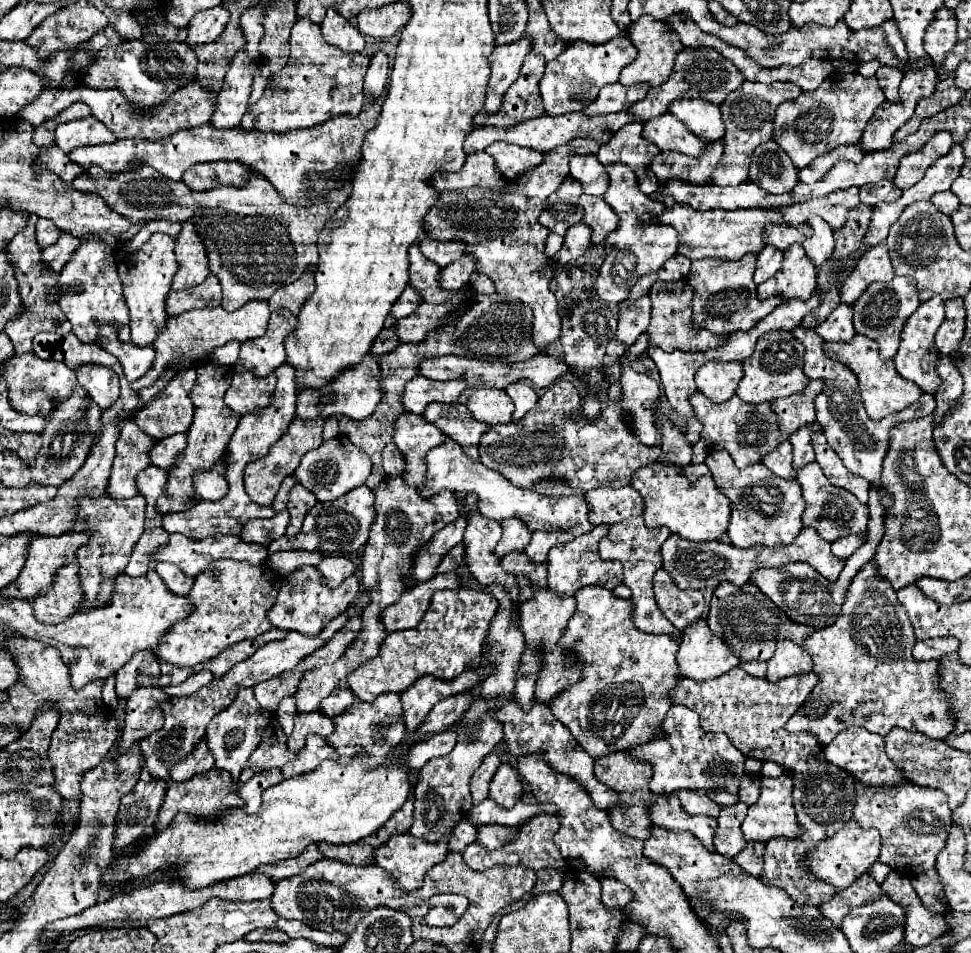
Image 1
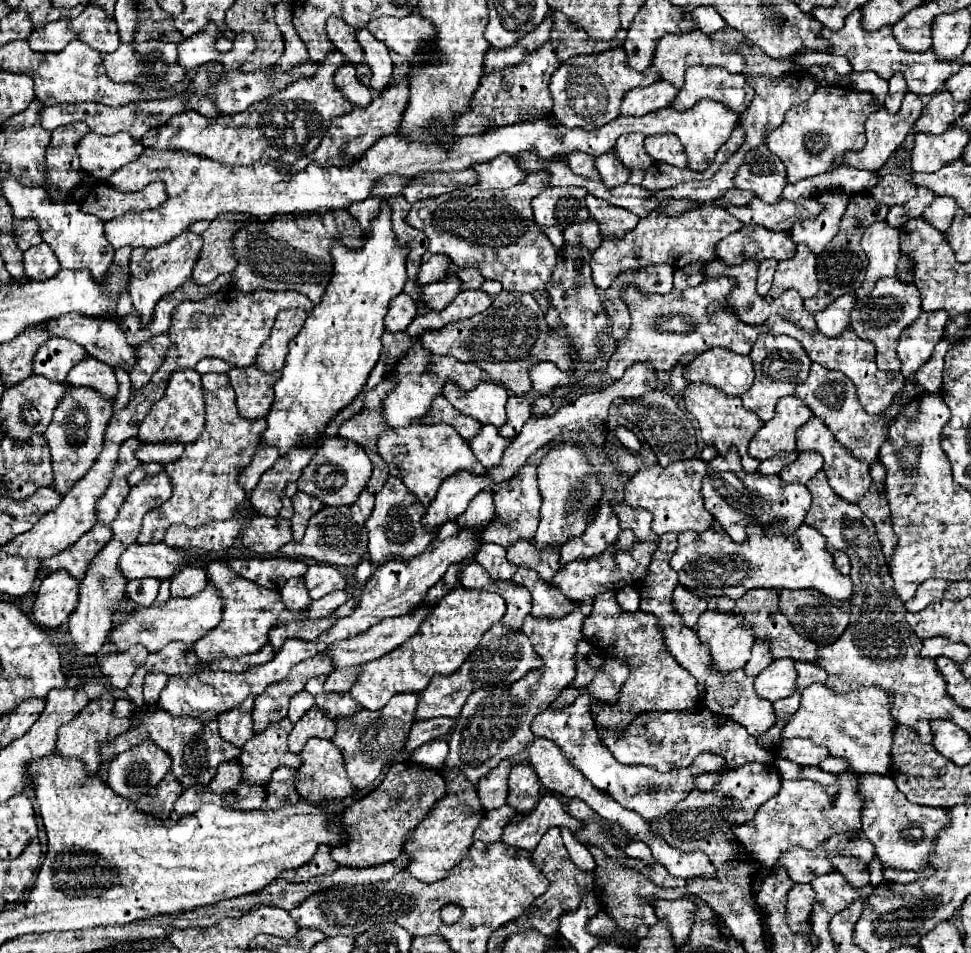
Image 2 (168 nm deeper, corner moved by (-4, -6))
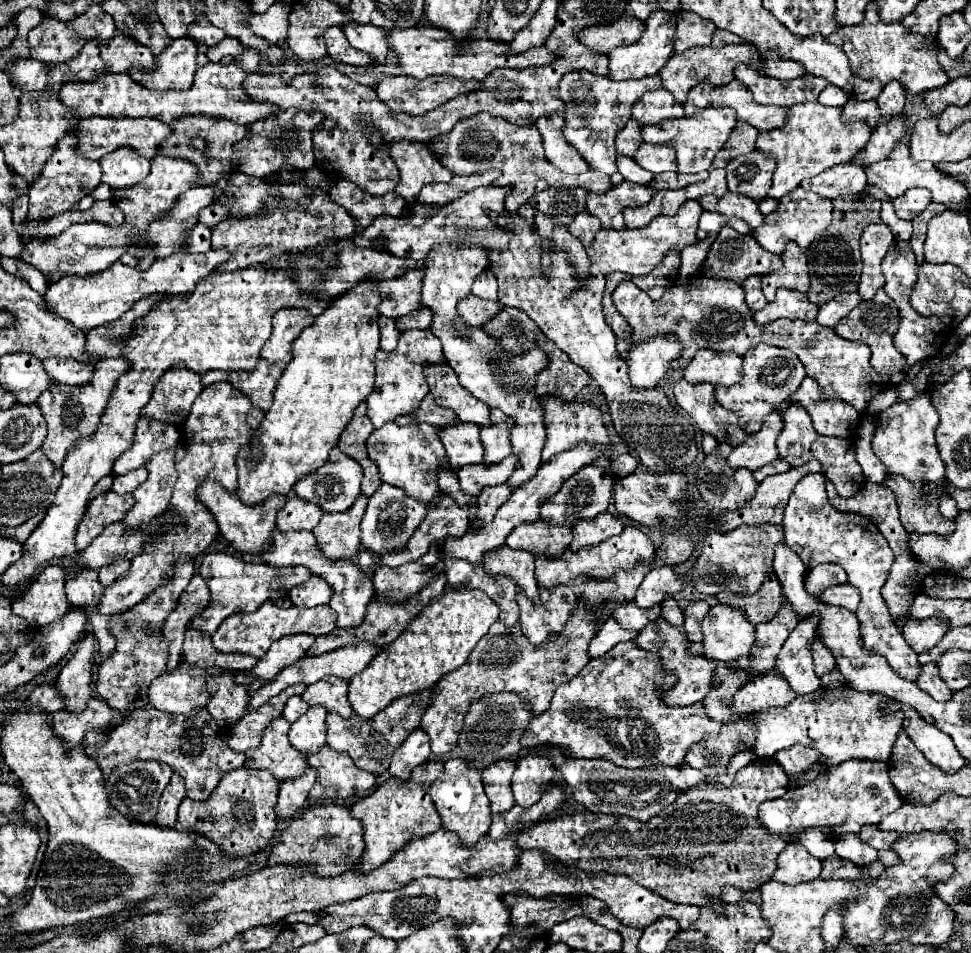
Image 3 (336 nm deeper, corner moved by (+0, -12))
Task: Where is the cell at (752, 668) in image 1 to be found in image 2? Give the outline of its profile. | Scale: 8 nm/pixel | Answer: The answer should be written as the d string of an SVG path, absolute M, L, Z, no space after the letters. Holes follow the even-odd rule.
M755 641L751 659L747 661L747 665L745 665L743 669L745 669L745 673L747 673L749 677L757 677L763 669L769 667L771 661L773 661L773 657L771 657L771 653L769 653L767 641Z

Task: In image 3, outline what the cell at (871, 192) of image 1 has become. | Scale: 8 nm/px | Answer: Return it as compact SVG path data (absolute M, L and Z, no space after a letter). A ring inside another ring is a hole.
M911 189L905 195L901 195L899 199L893 199L897 217L905 219L905 221L913 221L919 213L923 213L927 209L929 203L931 203L931 191L927 191L927 189Z

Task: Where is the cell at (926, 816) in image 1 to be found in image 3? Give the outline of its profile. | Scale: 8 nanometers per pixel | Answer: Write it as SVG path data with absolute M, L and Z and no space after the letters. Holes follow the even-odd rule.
M875 825L871 827L863 827L863 831L859 833L859 839L875 849L889 849L889 845L895 841L895 833L885 833L885 831L879 831Z

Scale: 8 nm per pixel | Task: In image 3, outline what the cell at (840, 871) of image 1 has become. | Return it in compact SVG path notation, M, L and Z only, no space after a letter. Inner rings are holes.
M789 843L777 857L777 869L773 879L785 885L799 885L817 879L821 871L821 861L811 857L803 845Z

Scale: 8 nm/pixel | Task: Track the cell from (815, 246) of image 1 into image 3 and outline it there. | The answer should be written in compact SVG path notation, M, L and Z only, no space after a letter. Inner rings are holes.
M797 187L795 191L787 193L783 199L779 199L779 205L773 213L767 215L767 219L753 229L753 237L755 241L769 253L781 255L785 243L795 241L799 247L809 247L811 239L815 239L815 235L819 235L819 231L823 231L823 227L829 227L831 223L831 201L829 199L819 199L819 195L815 193L807 193L801 187Z

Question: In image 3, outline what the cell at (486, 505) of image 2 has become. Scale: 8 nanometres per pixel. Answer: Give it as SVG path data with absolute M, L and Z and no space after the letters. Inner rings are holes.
M503 483L503 485L497 485L497 487L485 487L477 497L479 519L483 523L489 523L495 517L497 509L511 497L511 493L513 493L513 487L509 483Z

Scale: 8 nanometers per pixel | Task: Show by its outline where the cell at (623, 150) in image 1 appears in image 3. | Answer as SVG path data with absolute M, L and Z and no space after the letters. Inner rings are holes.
M631 119L623 127L623 131L619 131L619 135L617 135L617 153L633 157L637 147L641 145L641 129L643 129L643 125L639 125L637 121Z

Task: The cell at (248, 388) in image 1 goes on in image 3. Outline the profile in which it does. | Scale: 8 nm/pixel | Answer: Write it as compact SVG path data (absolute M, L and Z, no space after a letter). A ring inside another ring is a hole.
M259 359L253 371L233 371L229 373L229 381L235 389L243 391L255 407L267 411L271 407L271 395L273 387L279 381L281 375L281 365L267 363L265 359Z

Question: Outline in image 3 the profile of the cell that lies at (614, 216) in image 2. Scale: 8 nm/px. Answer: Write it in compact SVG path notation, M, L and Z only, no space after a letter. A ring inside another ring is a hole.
M623 181L613 185L607 193L589 193L587 195L587 211L591 211L597 219L601 219L603 227L615 227L617 219L623 217L625 207L641 207L651 201L655 189L651 185L639 185Z

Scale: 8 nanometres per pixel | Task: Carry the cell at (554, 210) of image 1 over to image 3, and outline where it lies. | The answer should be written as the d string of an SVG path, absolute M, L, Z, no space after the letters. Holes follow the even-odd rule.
M549 187L541 193L535 193L529 203L537 211L553 217L557 223L569 225L571 219L585 209L585 197L587 191L581 187Z

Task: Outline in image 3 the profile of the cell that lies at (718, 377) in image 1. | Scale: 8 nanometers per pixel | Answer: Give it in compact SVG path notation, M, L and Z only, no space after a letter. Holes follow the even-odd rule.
M699 349L683 371L683 379L687 379L689 383L705 381L705 383L723 385L723 387L731 387L739 383L741 377L743 373L741 373L739 355L723 353L723 351L709 351L709 349Z

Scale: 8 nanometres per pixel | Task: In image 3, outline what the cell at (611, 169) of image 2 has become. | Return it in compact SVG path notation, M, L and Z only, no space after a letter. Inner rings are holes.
M589 71L567 73L561 79L561 99L565 103L565 139L579 151L591 169L607 175L615 173L615 137L631 119L633 103L647 91L659 89L659 75L645 77L639 81L613 81L609 77L591 75Z

